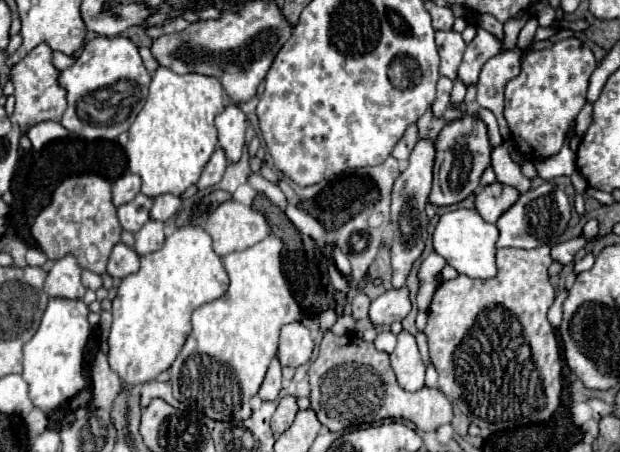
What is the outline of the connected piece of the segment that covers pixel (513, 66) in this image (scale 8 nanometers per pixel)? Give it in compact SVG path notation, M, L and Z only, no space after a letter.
M539 27L536 31L534 40L526 49L506 49L502 53L498 53L496 57L492 57L490 61L486 61L486 65L482 67L482 73L480 73L480 79L478 79L478 95L476 95L476 103L484 109L490 109L498 123L500 123L500 131L502 135L508 139L508 125L502 117L502 93L504 93L504 87L510 79L518 77L520 73L520 63L522 63L522 55L530 51L530 47L540 40L549 39L552 35L557 33L560 29L554 29L552 27L542 28Z

